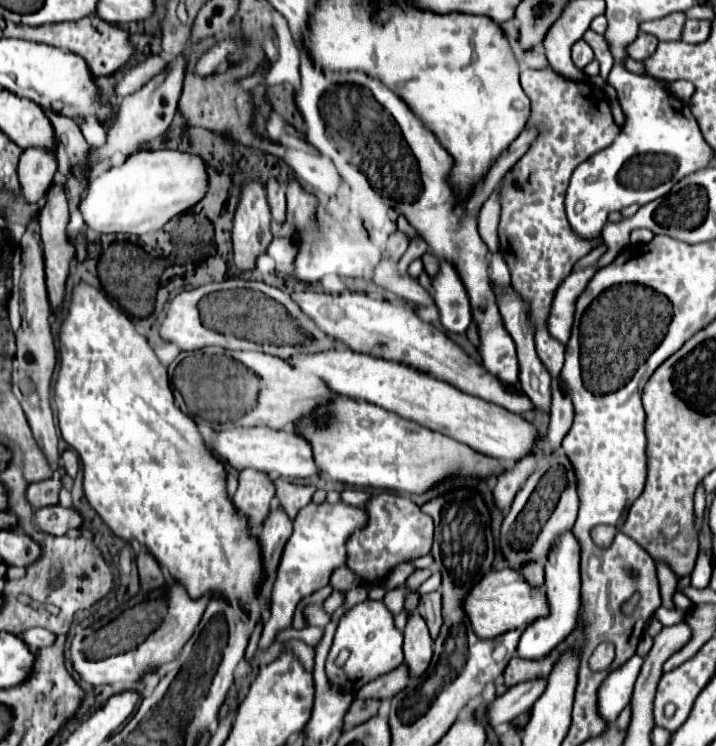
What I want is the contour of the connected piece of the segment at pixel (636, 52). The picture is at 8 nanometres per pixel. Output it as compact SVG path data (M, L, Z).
M640 33L636 41L627 47L627 53L634 61L646 61L656 51L656 47L658 47L658 39L654 35Z

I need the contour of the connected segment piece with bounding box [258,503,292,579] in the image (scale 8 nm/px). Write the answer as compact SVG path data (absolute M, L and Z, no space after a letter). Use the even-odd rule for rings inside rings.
M274 503L266 521L258 529L258 539L262 543L262 557L264 557L264 571L270 579L280 563L282 549L286 541L292 535L292 521L280 507L280 503Z

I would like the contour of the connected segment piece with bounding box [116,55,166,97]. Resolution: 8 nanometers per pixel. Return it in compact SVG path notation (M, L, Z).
M158 55L150 57L148 61L128 69L122 77L122 81L116 85L116 95L118 97L126 97L130 93L134 93L134 89L140 89L144 83L148 83L148 79L152 79L156 73L160 73L166 67L166 61Z

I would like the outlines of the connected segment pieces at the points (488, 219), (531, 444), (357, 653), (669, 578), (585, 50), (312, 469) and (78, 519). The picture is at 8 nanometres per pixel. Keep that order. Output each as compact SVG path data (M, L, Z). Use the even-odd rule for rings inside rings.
M494 191L490 199L482 205L478 215L478 233L492 253L498 251L498 233L496 233L498 215L500 215L500 205L498 205L498 193Z
M332 349L316 355L296 355L288 361L296 367L314 367L316 375L322 377L328 387L340 395L364 399L368 403L394 411L404 419L416 421L418 425L432 431L440 431L464 445L470 445L474 451L500 461L518 463L524 457L532 455L540 441L540 433L534 423L522 419L516 413L510 413L500 405L462 393L454 385L438 381L436 377L430 377L404 363L376 359L372 355L356 353L350 349Z
M366 599L364 603L352 607L342 615L326 661L326 675L332 685L342 687L342 691L356 693L362 685L396 669L400 663L402 663L402 633L394 627L392 615L388 615L388 609L384 607L382 601ZM342 649L350 649L350 657L342 667L338 667L336 657Z
M656 563L658 567L658 581L660 581L660 593L662 593L662 605L668 607L668 609L674 609L674 603L672 603L672 595L676 593L676 577L674 573L668 571L666 565L662 563Z
M580 39L580 41L576 41L572 45L572 61L574 61L576 67L584 69L592 59L594 59L594 51L592 51L592 47L584 39Z
M232 427L228 431L220 431L214 453L228 461L238 471L244 467L260 469L272 477L312 477L320 475L320 465L312 457L312 445L298 431L274 431L270 427Z
M50 505L36 511L36 525L50 535L66 535L70 529L82 527L82 515L74 507Z

